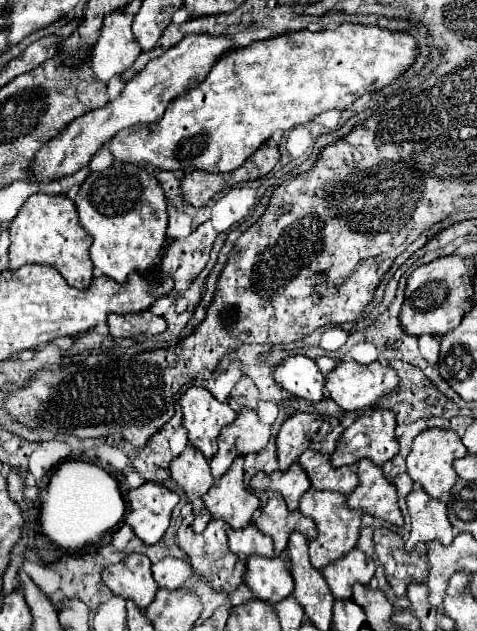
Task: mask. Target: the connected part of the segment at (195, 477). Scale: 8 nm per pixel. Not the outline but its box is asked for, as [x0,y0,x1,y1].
[169,445,213,533]

